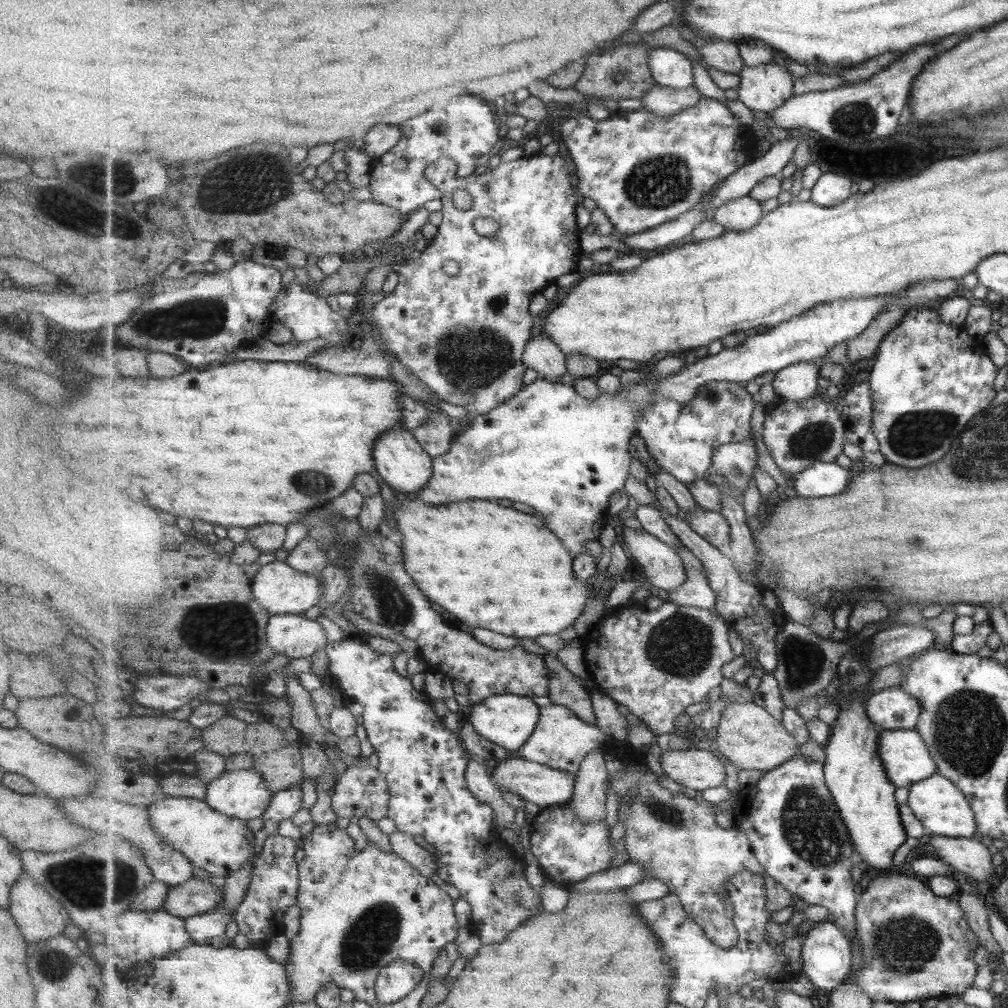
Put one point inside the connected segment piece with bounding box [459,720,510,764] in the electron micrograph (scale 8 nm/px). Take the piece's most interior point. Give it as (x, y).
(481, 746)

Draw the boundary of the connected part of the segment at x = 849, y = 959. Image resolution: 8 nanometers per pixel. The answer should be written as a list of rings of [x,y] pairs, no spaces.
[[[828,918],[814,924],[805,935],[802,971],[820,991],[830,993],[841,986],[844,978],[853,971],[853,953],[853,940],[847,936],[845,930]]]

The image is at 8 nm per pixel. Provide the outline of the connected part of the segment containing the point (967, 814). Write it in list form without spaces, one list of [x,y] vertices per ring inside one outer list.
[[[935,772],[923,780],[911,783],[908,786],[907,803],[927,834],[951,838],[974,838],[975,821],[967,799],[944,776]]]

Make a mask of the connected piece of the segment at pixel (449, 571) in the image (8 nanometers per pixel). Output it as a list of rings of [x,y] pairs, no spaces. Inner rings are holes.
[[[417,497],[402,502],[393,516],[403,536],[404,564],[409,576],[425,596],[472,629],[485,628],[517,639],[557,635],[575,626],[596,588],[593,582],[575,580],[572,552],[537,514],[505,508],[495,501],[469,499],[432,505]]]

